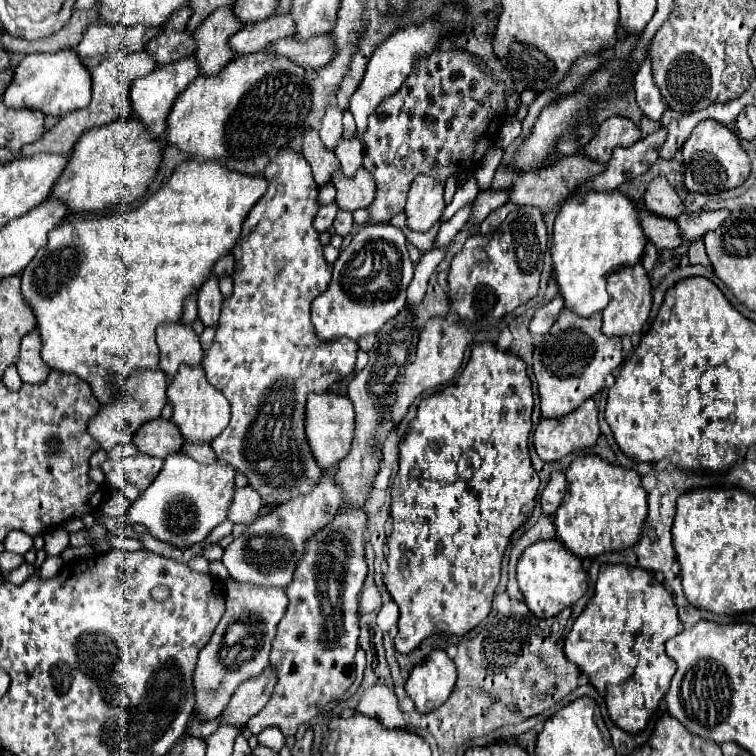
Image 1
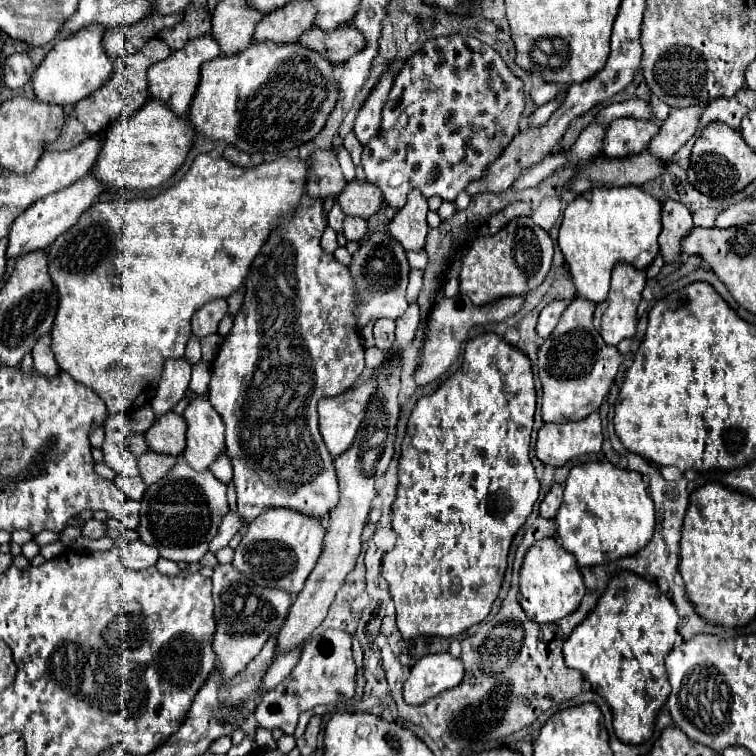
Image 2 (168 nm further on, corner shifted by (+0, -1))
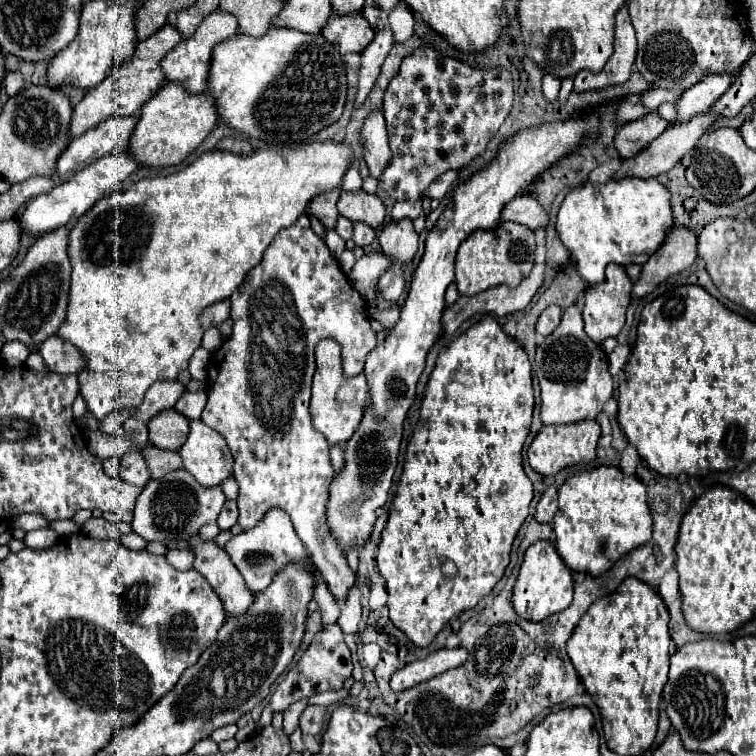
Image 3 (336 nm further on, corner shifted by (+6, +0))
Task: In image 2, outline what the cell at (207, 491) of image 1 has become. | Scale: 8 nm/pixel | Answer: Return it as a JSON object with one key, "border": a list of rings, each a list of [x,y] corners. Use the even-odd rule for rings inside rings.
{"border":[[[179,456],[163,480],[147,486],[141,500],[139,536],[145,544],[155,546],[163,558],[175,562],[199,562],[209,550],[209,542],[217,534],[217,526],[227,512],[229,504],[225,496],[225,484],[209,470],[195,472],[187,460]]]}

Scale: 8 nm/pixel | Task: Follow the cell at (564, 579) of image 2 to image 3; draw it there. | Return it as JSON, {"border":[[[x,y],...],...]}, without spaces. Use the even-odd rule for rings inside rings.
{"border":[[[537,541],[525,551],[519,577],[513,587],[513,609],[527,621],[545,621],[551,615],[567,609],[573,599],[573,571],[563,563],[551,541]]]}

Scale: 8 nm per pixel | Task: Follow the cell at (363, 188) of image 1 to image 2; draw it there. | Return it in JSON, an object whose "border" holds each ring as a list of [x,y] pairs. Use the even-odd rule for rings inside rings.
{"border":[[[351,180],[337,196],[337,202],[347,216],[369,218],[383,206],[383,194],[367,180]]]}

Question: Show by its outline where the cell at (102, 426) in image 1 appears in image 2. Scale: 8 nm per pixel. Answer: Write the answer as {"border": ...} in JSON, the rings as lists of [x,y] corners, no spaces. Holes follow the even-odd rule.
{"border":[[[125,414],[109,416],[105,422],[103,456],[105,456],[105,462],[115,470],[115,474],[139,476],[137,458],[125,446],[129,434],[135,434],[135,430],[129,426],[129,416]]]}

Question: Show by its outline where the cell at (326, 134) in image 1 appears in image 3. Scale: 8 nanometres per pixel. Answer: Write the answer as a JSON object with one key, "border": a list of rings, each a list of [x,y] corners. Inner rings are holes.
{"border":[[[351,167],[351,171],[347,171],[343,183],[345,183],[343,189],[349,189],[349,191],[361,191],[361,183],[363,183],[363,179],[361,179],[359,171],[357,171],[355,167]]]}

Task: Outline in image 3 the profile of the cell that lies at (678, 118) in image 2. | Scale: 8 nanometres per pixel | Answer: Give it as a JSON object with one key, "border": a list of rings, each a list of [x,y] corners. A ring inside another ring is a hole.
{"border":[[[709,75],[709,79],[703,79],[701,83],[697,83],[697,87],[691,87],[689,91],[685,91],[683,97],[677,101],[679,119],[673,125],[681,125],[691,117],[709,111],[709,107],[731,85],[733,85],[733,75]]]}

